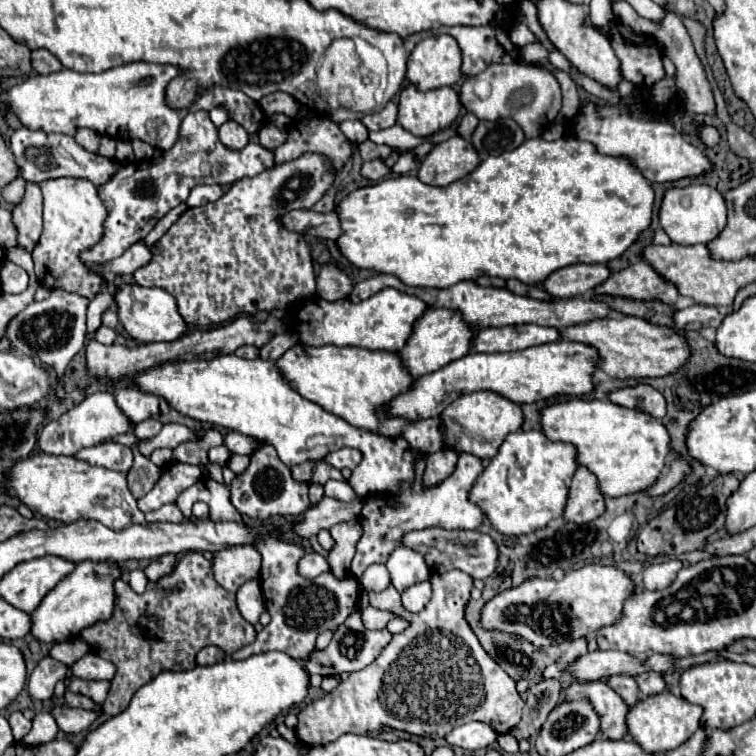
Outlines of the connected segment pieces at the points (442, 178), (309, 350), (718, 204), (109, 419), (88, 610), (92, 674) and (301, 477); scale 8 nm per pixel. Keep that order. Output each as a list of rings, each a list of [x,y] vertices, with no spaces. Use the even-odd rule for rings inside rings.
[[[453,136],[439,142],[417,170],[417,178],[431,186],[447,186],[465,178],[481,162],[473,144],[463,136]]]
[[[291,346],[279,360],[277,370],[305,400],[319,404],[323,410],[343,418],[355,428],[363,428],[381,436],[403,436],[421,454],[433,454],[443,448],[443,426],[439,418],[407,422],[391,418],[381,408],[397,394],[407,392],[413,384],[411,374],[401,366],[393,352],[371,352],[355,346]]]
[[[691,184],[685,188],[669,188],[663,194],[659,208],[659,224],[675,244],[707,244],[723,228],[727,220],[727,208],[723,196],[707,184]]]
[[[105,390],[105,392],[95,392],[95,394],[87,396],[81,404],[73,406],[61,418],[51,420],[39,434],[39,448],[47,454],[75,456],[85,446],[97,446],[97,444],[111,440],[119,434],[125,434],[129,430],[131,430],[131,422],[117,408],[113,394]]]
[[[81,562],[71,574],[67,574],[49,594],[41,600],[41,606],[29,616],[33,618],[31,634],[41,642],[65,642],[77,638],[79,632],[99,620],[107,620],[115,608],[113,582],[121,576],[121,570],[113,562]]]
[[[85,654],[71,664],[71,674],[81,680],[111,680],[115,674],[115,666],[99,658],[97,654]]]
[[[313,460],[313,462],[301,462],[301,464],[293,466],[293,468],[291,468],[293,478],[297,478],[297,482],[309,484],[309,482],[311,482],[311,474],[313,474],[313,470],[315,470],[315,464],[317,464],[317,460]]]

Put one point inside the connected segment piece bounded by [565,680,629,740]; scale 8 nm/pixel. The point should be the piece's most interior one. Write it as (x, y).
(612, 710)

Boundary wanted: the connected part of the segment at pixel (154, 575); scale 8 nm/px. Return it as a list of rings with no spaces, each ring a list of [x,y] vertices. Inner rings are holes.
[[[171,554],[171,556],[161,556],[161,558],[153,560],[143,572],[145,572],[149,582],[157,582],[159,578],[167,576],[173,570],[173,566],[175,566],[175,556]]]

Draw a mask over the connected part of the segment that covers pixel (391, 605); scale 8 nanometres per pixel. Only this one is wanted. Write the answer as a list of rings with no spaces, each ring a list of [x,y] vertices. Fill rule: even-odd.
[[[449,570],[445,574],[433,574],[431,582],[433,598],[417,614],[411,614],[401,606],[401,598],[393,586],[379,594],[369,594],[371,606],[393,612],[397,618],[407,620],[409,626],[401,634],[395,634],[365,670],[349,674],[349,678],[331,694],[307,704],[299,712],[299,724],[295,728],[299,742],[323,746],[347,732],[375,734],[383,728],[443,738],[455,726],[473,720],[491,724],[497,734],[507,734],[519,724],[525,702],[515,688],[515,680],[481,648],[463,616],[473,578],[461,570]],[[393,664],[395,678],[389,682],[393,688],[385,692],[385,676]]]

